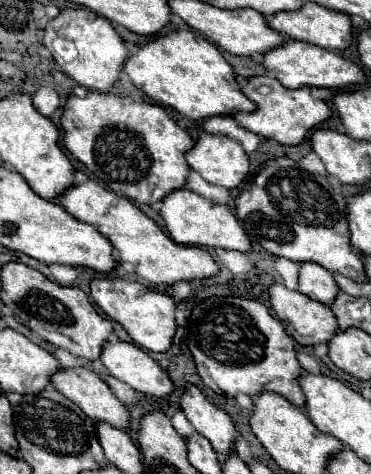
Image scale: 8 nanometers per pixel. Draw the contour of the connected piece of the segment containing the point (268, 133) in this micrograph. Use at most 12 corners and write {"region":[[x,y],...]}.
{"region":[[269,75],[241,87],[257,105],[231,117],[281,145],[299,145],[331,115],[309,87]]}

